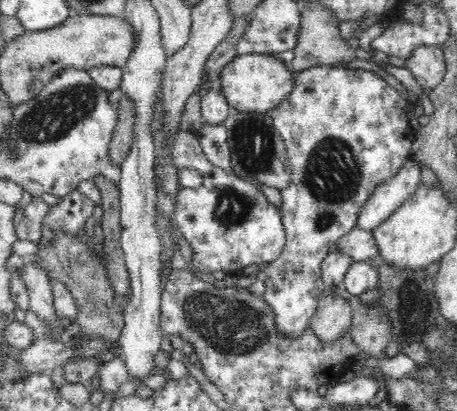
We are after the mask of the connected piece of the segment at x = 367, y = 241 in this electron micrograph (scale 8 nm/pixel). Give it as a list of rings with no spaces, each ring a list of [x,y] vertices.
[[[358,226],[352,228],[338,240],[336,250],[350,256],[354,262],[366,261],[378,255],[378,246],[376,246],[372,232],[362,230]]]

